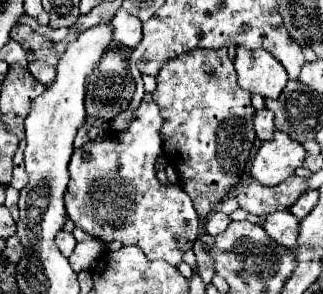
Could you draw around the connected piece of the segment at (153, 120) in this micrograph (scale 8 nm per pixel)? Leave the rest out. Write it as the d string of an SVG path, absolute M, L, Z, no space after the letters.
M146 93L126 131L74 149L64 203L74 225L92 237L138 245L148 259L164 259L176 267L182 263L182 253L196 241L200 223L192 199L180 187L166 187L156 179L154 163L162 153L162 123L158 105Z

